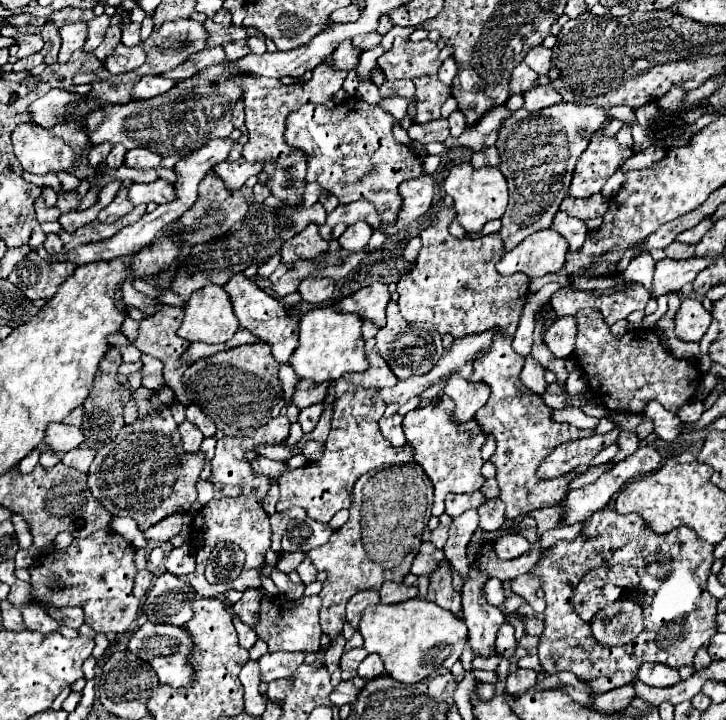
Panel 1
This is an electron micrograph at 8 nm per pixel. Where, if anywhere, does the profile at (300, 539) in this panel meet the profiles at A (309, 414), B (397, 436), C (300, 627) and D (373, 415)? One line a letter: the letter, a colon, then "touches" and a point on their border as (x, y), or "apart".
A: apart
B: apart
C: apart
D: touches (317, 521)

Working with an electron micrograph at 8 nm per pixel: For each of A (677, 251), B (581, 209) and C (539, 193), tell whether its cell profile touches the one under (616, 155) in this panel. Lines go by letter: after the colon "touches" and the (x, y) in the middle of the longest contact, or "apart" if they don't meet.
A: apart
B: touches (584, 197)
C: touches (577, 160)

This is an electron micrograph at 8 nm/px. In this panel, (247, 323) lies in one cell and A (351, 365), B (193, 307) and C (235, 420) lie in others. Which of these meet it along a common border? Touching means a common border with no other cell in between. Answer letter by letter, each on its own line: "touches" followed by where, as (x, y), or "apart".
A: touches (297, 344)
B: touches (232, 306)
C: touches (270, 350)

